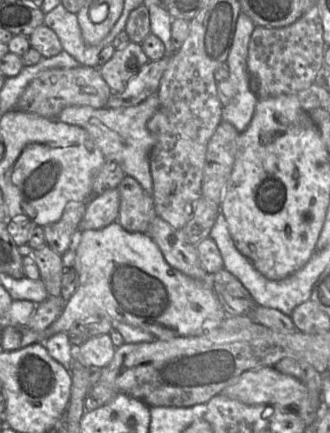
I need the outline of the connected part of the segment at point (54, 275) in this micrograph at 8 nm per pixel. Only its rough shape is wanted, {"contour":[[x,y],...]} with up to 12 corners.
{"contour":[[47,244],[33,250],[49,296],[60,297],[62,256]]}

